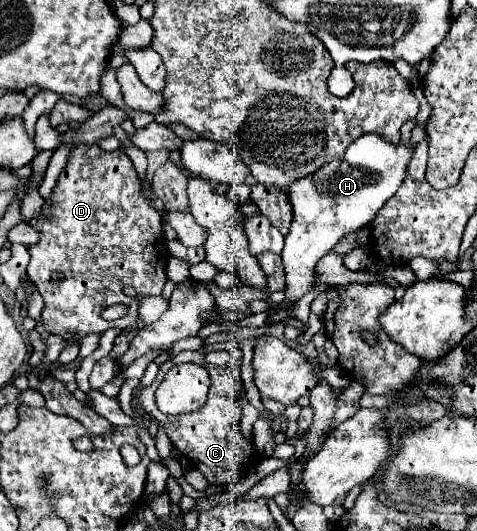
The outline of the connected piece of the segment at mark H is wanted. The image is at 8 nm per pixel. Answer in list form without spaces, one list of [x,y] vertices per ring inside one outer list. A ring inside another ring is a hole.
[[[367,133],[361,139],[353,141],[347,147],[347,153],[343,157],[335,157],[331,159],[327,165],[323,165],[323,169],[317,169],[315,173],[311,173],[311,177],[301,177],[299,181],[293,181],[287,187],[287,197],[291,201],[293,207],[293,221],[291,221],[291,231],[285,237],[285,249],[281,253],[283,257],[283,267],[285,267],[285,301],[289,301],[289,309],[305,295],[309,293],[309,289],[315,283],[315,267],[319,263],[319,259],[331,251],[343,235],[353,233],[361,227],[365,227],[367,223],[371,223],[377,215],[377,211],[395,195],[395,191],[399,189],[399,185],[403,183],[405,175],[407,175],[407,167],[409,161],[413,157],[413,147],[411,141],[385,141],[385,137],[379,137],[377,133]]]

